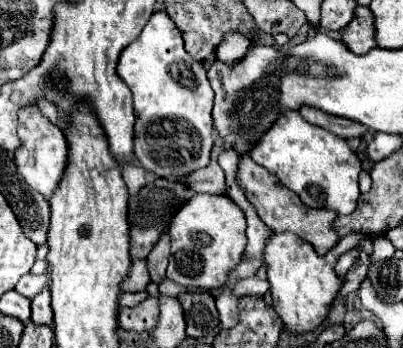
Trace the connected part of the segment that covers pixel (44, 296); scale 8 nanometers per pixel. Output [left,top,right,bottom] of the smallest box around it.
[31,280,53,324]

